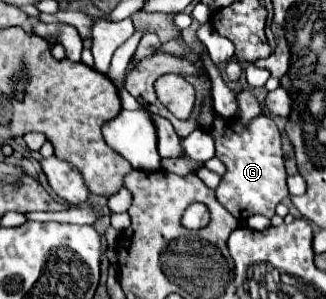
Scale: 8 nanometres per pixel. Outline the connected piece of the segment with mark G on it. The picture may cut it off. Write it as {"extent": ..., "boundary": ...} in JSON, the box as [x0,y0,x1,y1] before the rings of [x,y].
{"extent":[198,97,288,223],"boundary":[[[204,97],[202,111],[198,115],[200,127],[214,137],[216,157],[226,165],[226,173],[216,187],[216,199],[240,221],[244,223],[250,215],[260,213],[266,217],[274,217],[276,205],[288,197],[286,187],[286,171],[282,159],[282,141],[280,131],[274,125],[272,117],[260,115],[250,119],[248,125],[240,125],[240,121],[224,119],[216,113],[212,105],[212,97]]]}

